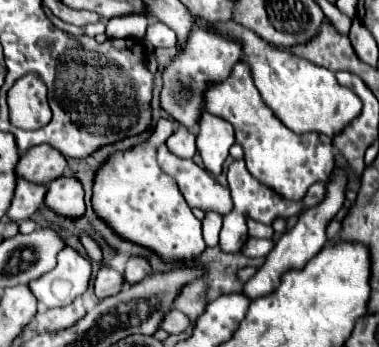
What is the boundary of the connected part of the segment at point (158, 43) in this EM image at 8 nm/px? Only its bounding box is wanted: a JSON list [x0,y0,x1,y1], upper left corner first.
[144,20,176,48]

